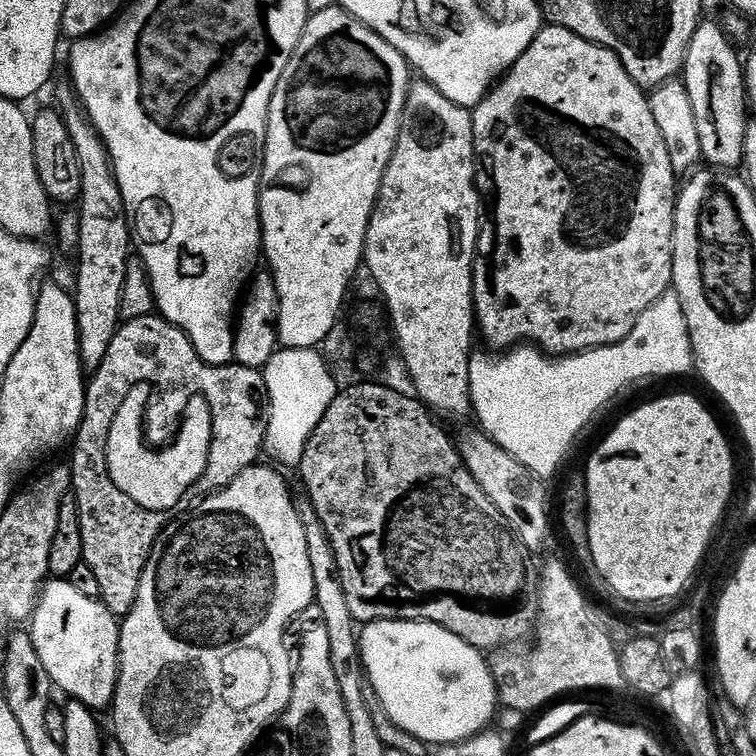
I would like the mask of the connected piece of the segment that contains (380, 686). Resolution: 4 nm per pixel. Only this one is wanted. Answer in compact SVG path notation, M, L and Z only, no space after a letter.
M369 620L359 629L360 638L360 660L364 664L367 683L376 691L379 707L386 710L386 714L390 714L390 718L398 726L402 726L402 730L406 730L410 734L414 734L418 739L424 741L428 746L439 746L442 744L456 744L460 740L468 740L471 736L475 736L477 732L484 731L493 723L492 715L496 712L496 688L497 681L492 679L490 664L487 659L482 657L481 649L470 646L462 638L458 638L458 634L450 634L450 630L446 630L442 626L438 626L429 620Z

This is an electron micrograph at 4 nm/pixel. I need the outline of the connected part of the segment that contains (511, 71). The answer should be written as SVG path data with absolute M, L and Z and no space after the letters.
M545 23L536 31L536 36L530 42L530 46L526 46L526 50L522 50L522 54L518 54L516 61L509 66L508 71L503 76L493 83L488 93L471 109L471 113L472 154L476 157L476 190L486 201L487 211L488 208L492 211L492 241L488 245L484 245L484 242L477 243L476 255L472 266L472 307L479 335L481 332L493 344L491 347L496 350L507 349L517 342L531 342L535 347L551 354L553 357L570 356L578 352L585 352L588 348L603 348L605 344L617 344L622 338L626 338L626 334L630 334L634 322L638 322L640 315L662 293L669 291L672 283L672 227L674 226L678 176L677 173L672 171L670 154L666 154L666 142L662 142L662 134L658 134L658 122L654 122L654 114L650 114L650 106L648 105L645 89L635 84L630 78L630 74L626 74L622 62L612 53L612 49L590 42L586 38L574 34L574 30L566 30L566 26Z

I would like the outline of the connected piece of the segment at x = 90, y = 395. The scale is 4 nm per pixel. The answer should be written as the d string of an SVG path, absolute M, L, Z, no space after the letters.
M159 314L123 321L116 329L110 346L106 346L102 362L98 362L98 366L91 369L87 377L82 418L70 441L71 491L74 493L82 530L83 563L88 564L90 570L94 570L94 578L98 578L98 599L117 618L122 618L129 612L138 594L142 570L161 535L161 515L140 506L108 476L108 428L114 422L118 406L129 393L131 386L136 382L147 382L144 376L152 376L152 360L164 360L168 352L180 352L176 360L180 360L184 376L192 376L192 380L197 382L195 391L203 393L208 402L211 442L209 462L202 477L202 484L208 490L225 488L242 470L261 459L262 449L265 447L264 434L268 431L268 391L263 371L235 362L210 365L200 359L198 353L192 356L192 352L188 352L189 344L180 340L181 332L181 328L177 328Z

